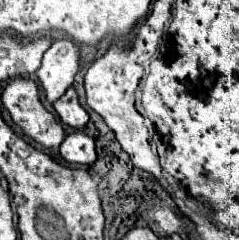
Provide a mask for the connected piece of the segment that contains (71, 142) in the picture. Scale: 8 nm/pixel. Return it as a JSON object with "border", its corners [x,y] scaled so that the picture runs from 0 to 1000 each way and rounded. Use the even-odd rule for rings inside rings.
{"border":[[[310,546],[310,554],[276,563],[276,579],[251,604],[251,646],[285,679],[318,679],[318,688],[393,688],[402,679],[393,588],[351,546]]]}

